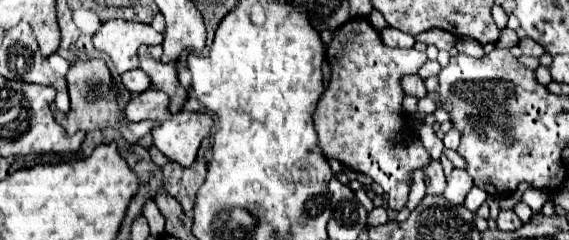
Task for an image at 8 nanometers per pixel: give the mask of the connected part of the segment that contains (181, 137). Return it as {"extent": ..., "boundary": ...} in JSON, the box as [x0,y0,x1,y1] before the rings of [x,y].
{"extent":[154,112,212,168],"boundary":[[[178,112],[166,114],[158,126],[154,126],[154,146],[170,160],[184,168],[192,166],[202,138],[212,128],[212,118],[208,114]]]}

